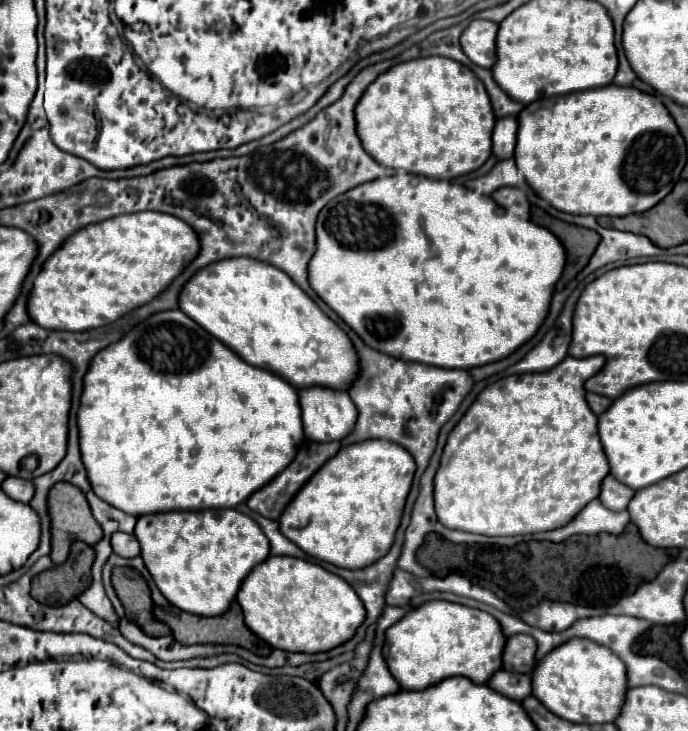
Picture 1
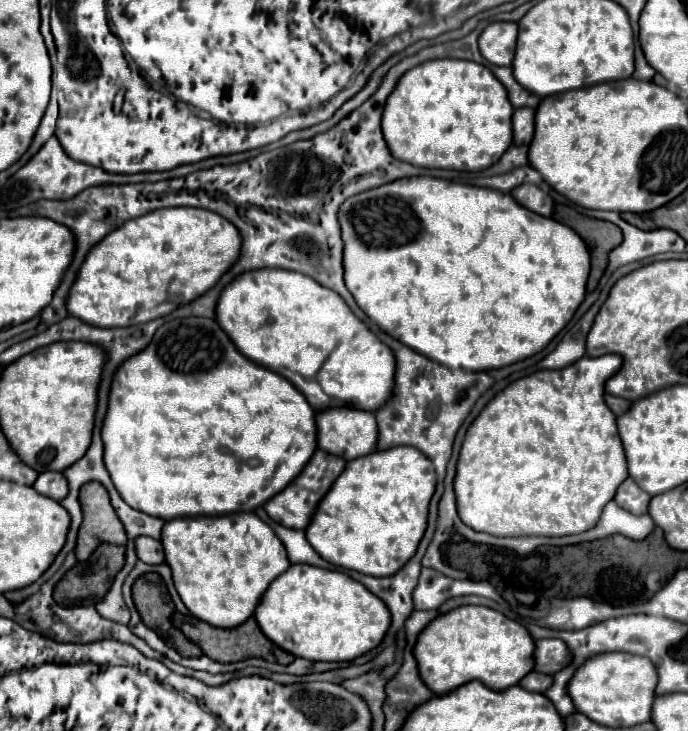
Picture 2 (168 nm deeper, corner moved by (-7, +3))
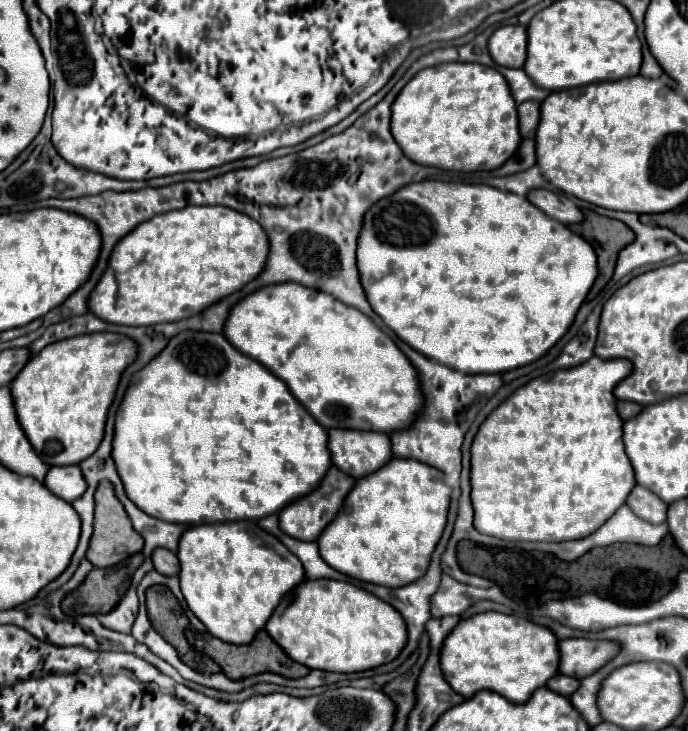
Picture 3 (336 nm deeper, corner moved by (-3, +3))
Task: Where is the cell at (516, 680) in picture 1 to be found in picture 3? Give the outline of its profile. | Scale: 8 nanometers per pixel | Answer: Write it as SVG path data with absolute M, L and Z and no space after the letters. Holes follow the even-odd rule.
M555 674L551 680L547 680L547 688L557 692L557 694L561 694L561 696L569 696L577 686L579 686L577 678L571 678L571 676Z

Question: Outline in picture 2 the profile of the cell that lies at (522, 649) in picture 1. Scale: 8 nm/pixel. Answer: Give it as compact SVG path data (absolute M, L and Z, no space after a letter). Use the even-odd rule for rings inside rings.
M537 640L535 642L535 670L543 674L555 674L571 662L571 652L563 640Z

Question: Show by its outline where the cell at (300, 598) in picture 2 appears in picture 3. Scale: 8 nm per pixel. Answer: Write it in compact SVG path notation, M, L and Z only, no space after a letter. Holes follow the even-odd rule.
M329 578L303 580L301 584L297 584L293 588L293 594L283 596L279 606L267 620L265 630L293 660L299 660L299 664L329 672L359 672L385 664L401 652L407 640L407 628L403 624L403 618L395 612L395 608L391 608L391 604L345 580Z

